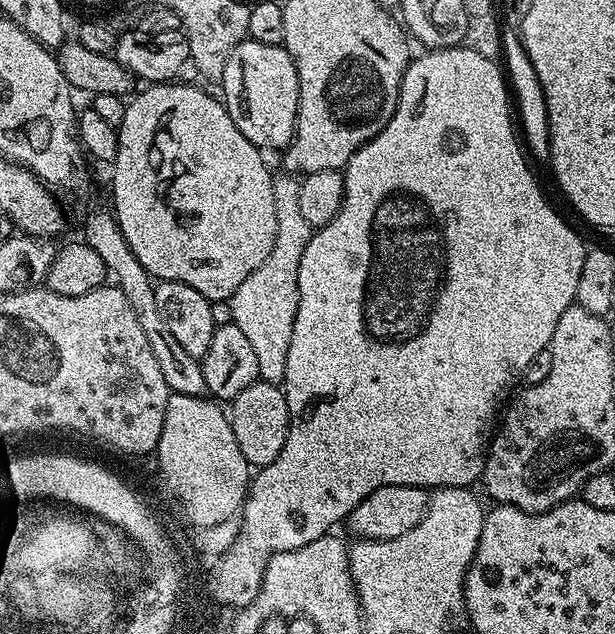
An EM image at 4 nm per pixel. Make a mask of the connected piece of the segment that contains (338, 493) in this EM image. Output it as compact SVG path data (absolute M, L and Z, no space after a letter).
M476 46L466 47L428 50L423 53L425 56L420 56L417 60L415 57L409 63L402 78L398 106L390 122L348 159L342 169L342 206L329 224L313 231L302 254L302 266L298 266L298 314L294 318L294 334L290 336L286 374L282 381L288 407L286 446L282 446L282 454L278 454L272 464L259 469L251 477L242 515L238 520L240 533L230 550L223 552L213 563L216 565L212 568L212 581L208 588L212 591L211 599L217 605L234 609L250 606L263 586L263 572L267 570L271 556L279 552L293 552L306 546L306 542L314 542L314 538L329 535L339 520L340 523L347 521L358 502L382 486L401 484L435 490L468 488L475 480L477 483L484 475L488 446L498 424L496 407L509 399L508 391L515 386L516 379L519 381L523 377L526 366L530 366L534 357L545 352L551 345L558 318L566 314L576 299L586 244L552 209L551 202L544 197L544 192L528 165L529 157L522 147L514 123L509 81L501 65L496 65L488 57L491 55L487 51Z

